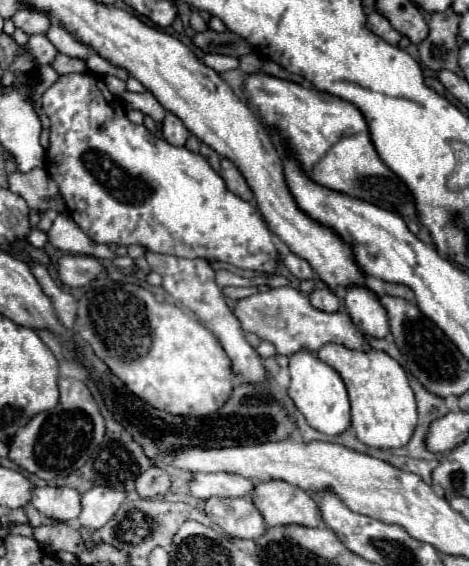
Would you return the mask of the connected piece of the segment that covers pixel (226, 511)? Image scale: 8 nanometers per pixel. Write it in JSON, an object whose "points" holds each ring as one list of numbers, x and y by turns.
{"points":[[210,497,204,501,204,511,230,537,258,539,266,529,262,515,248,497]]}

